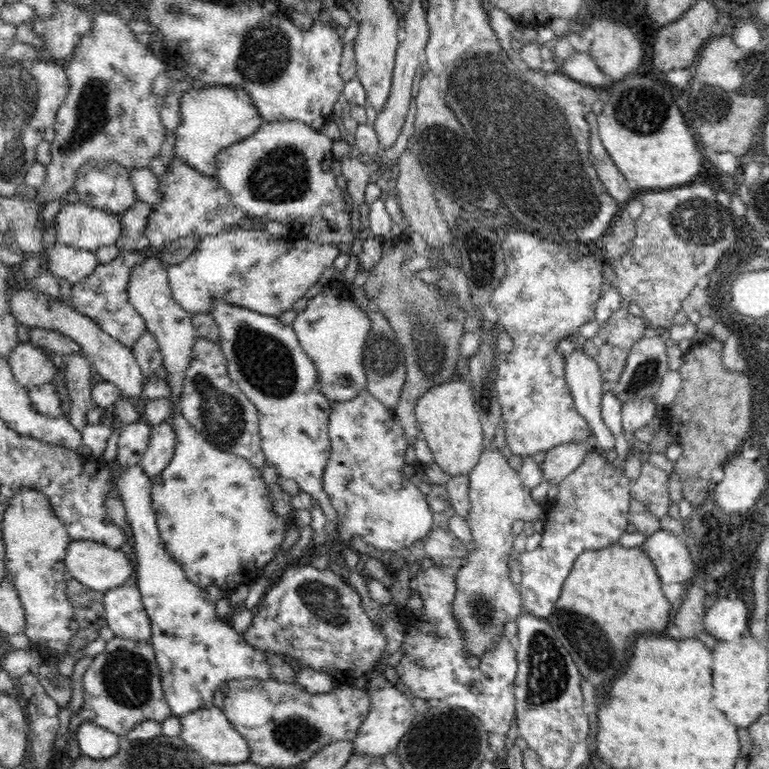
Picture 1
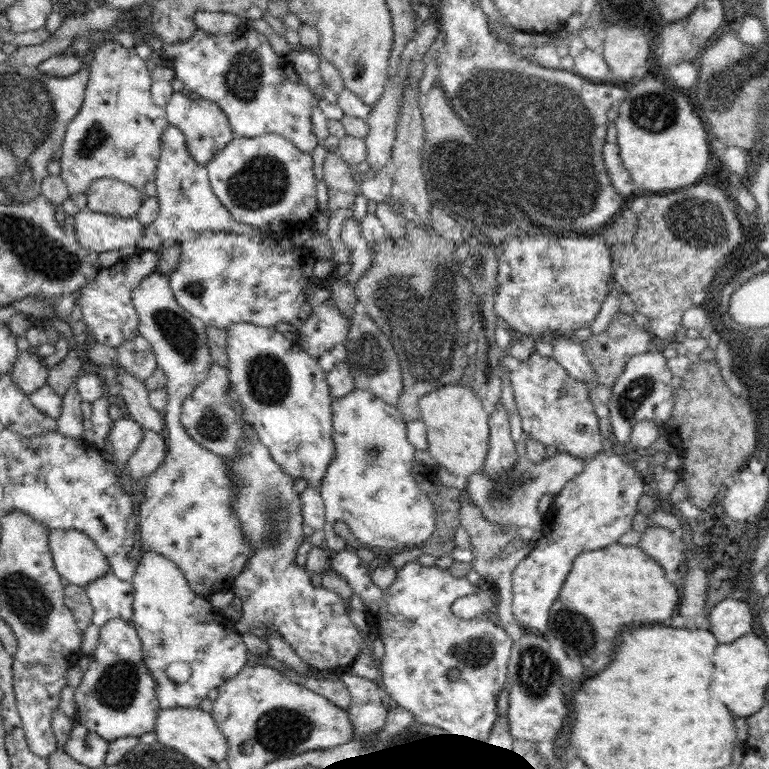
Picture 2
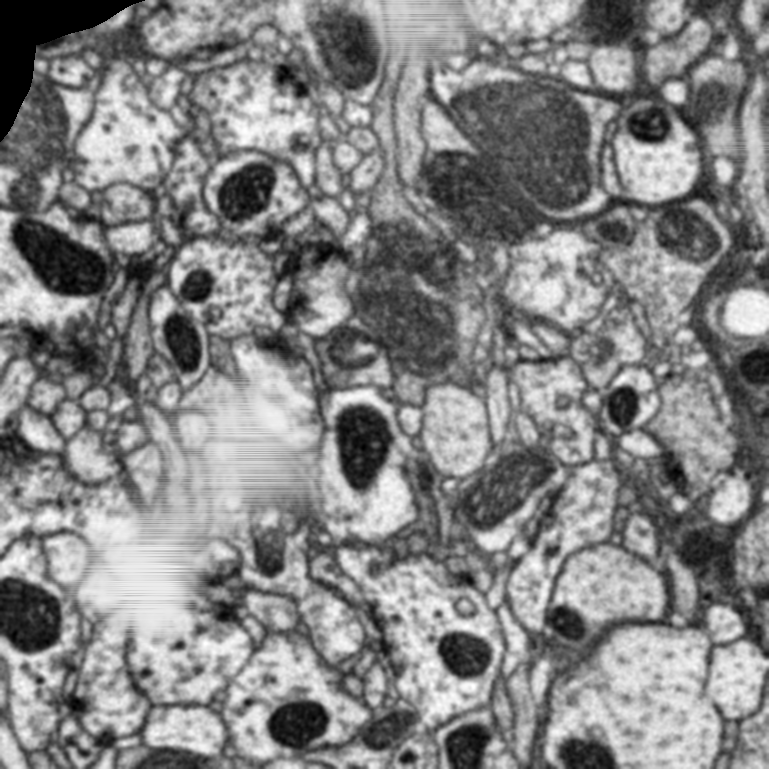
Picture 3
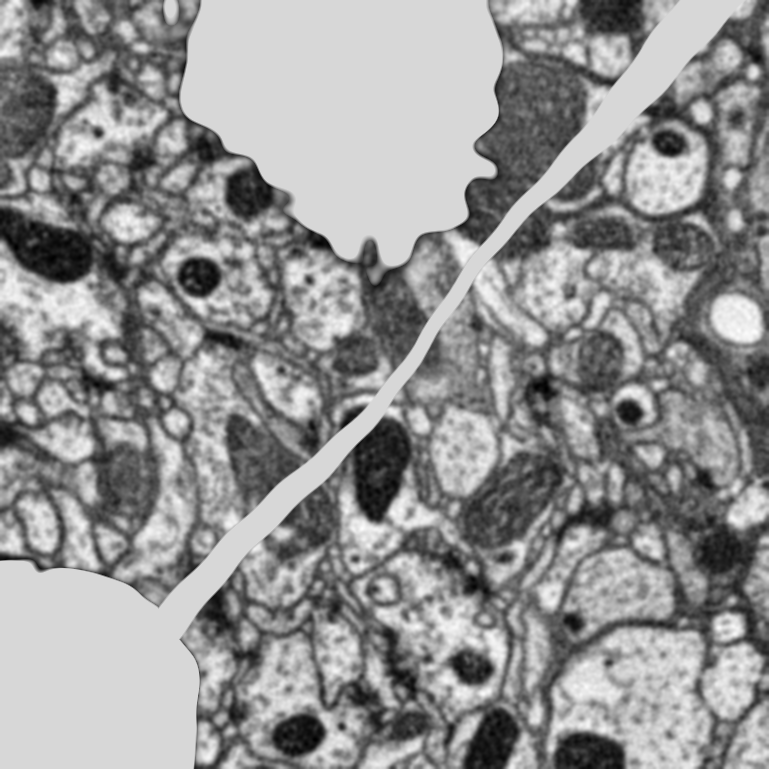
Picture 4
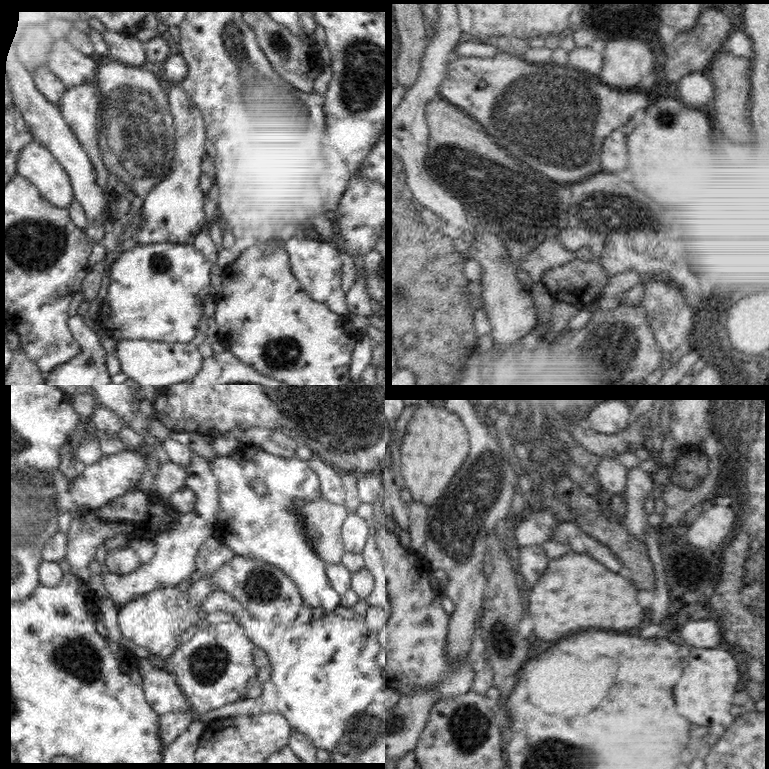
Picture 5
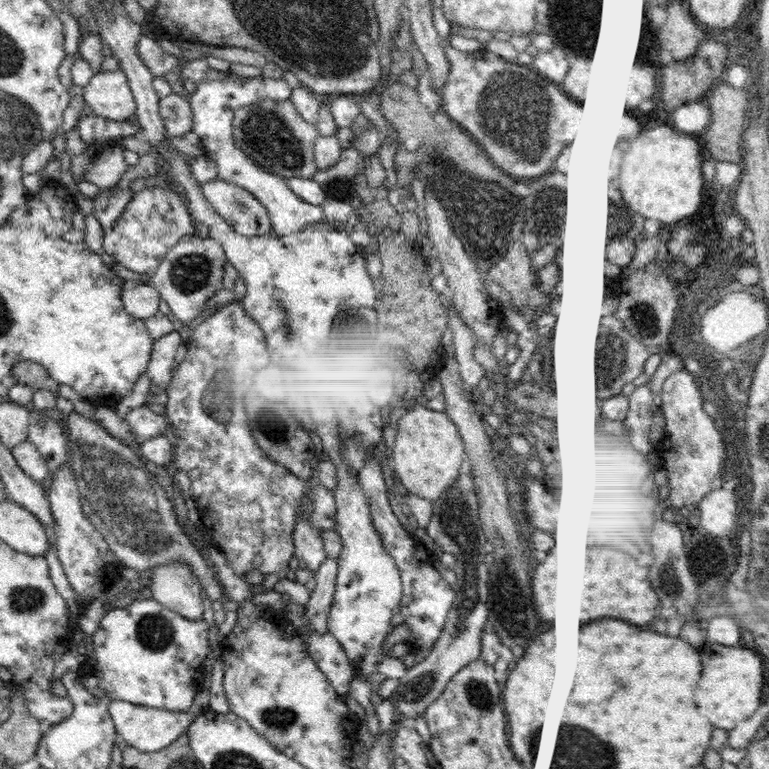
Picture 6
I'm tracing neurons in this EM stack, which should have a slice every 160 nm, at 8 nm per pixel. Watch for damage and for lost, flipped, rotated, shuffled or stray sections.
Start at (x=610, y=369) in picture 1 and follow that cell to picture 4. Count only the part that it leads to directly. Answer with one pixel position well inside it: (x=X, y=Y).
(x=601, y=359)

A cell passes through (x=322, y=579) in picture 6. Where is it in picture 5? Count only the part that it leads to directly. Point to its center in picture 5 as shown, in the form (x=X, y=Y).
(x=365, y=99)

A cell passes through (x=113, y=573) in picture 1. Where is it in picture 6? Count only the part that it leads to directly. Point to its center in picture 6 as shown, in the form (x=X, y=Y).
(x=8, y=522)

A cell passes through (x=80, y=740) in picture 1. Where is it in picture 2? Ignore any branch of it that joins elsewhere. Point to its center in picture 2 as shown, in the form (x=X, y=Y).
(x=84, y=747)

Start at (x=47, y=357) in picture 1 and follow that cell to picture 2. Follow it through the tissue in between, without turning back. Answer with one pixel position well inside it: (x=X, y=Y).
(x=30, y=374)

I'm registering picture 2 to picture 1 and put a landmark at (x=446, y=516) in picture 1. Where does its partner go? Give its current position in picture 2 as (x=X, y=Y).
(x=448, y=513)

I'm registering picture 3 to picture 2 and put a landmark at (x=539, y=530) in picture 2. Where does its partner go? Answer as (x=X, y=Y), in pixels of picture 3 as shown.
(x=536, y=531)

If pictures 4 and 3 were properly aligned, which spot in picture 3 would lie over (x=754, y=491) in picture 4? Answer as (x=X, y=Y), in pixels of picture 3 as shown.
(x=724, y=488)

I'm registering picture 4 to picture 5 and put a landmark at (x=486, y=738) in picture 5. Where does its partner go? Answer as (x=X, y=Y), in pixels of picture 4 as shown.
(x=514, y=729)

